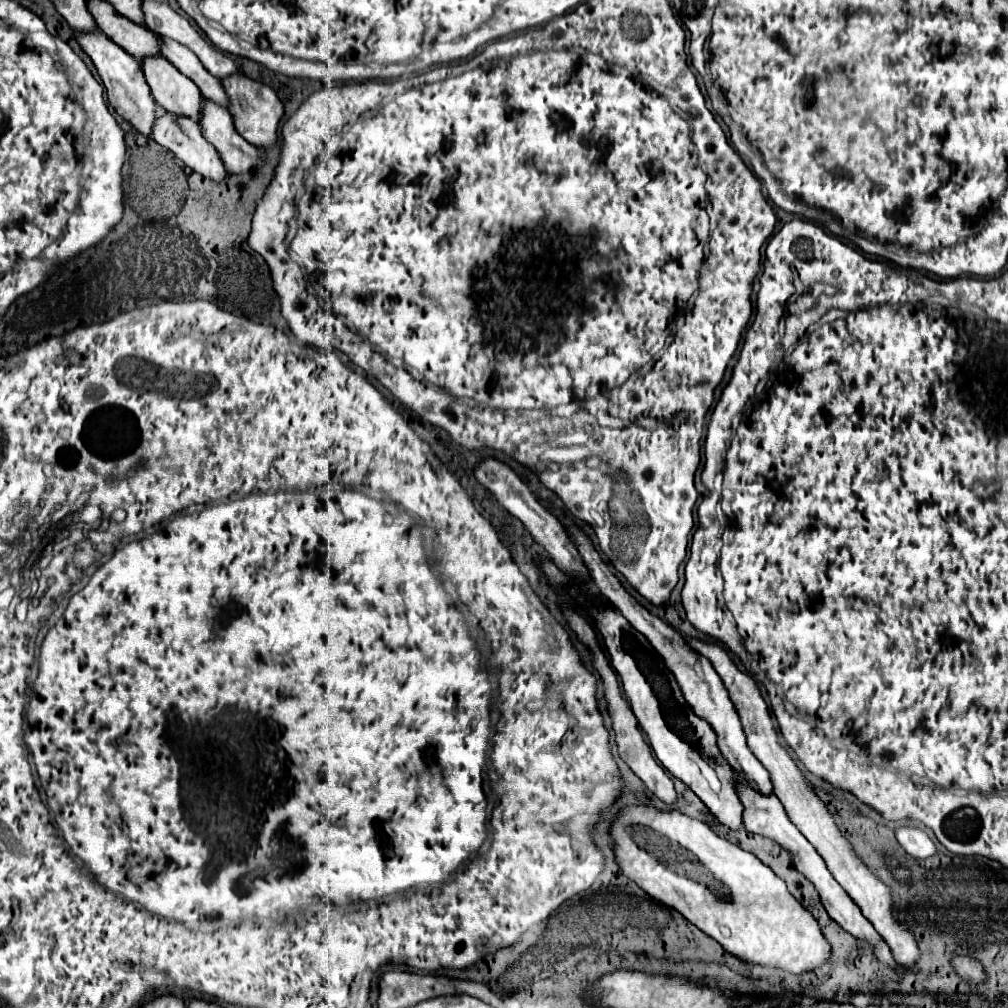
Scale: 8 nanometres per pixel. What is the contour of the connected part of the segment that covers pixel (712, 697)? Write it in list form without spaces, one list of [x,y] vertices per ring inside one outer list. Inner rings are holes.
[[[569,526],[567,530],[569,530],[571,538],[575,538],[575,544],[579,546],[579,552],[583,554],[583,560],[587,562],[587,566],[589,566],[589,570],[591,570],[591,578],[593,578],[595,588],[597,588],[605,598],[609,598],[609,602],[631,622],[631,626],[633,626],[637,632],[641,632],[641,634],[649,640],[649,644],[653,646],[653,650],[663,658],[667,670],[671,670],[671,674],[675,676],[675,680],[677,680],[677,684],[679,684],[679,688],[681,688],[683,698],[687,700],[687,704],[693,708],[693,712],[695,712],[699,718],[707,720],[709,726],[713,728],[713,732],[717,734],[717,746],[719,746],[721,754],[727,758],[729,766],[731,766],[731,768],[737,768],[737,764],[739,764],[739,770],[745,774],[745,778],[747,778],[751,784],[755,784],[757,790],[761,790],[763,794],[771,794],[771,780],[769,780],[769,776],[767,776],[767,770],[761,766],[759,760],[755,760],[753,752],[749,750],[749,746],[747,746],[747,742],[745,742],[745,734],[743,734],[743,730],[741,730],[739,716],[737,716],[737,712],[735,712],[735,708],[733,708],[733,704],[731,704],[731,700],[729,700],[729,694],[727,694],[727,690],[725,690],[725,686],[723,686],[719,674],[713,670],[711,662],[709,662],[703,654],[695,652],[695,650],[683,640],[683,636],[681,636],[679,632],[675,632],[671,626],[667,626],[661,618],[657,618],[657,616],[653,616],[651,612],[647,612],[631,594],[625,592],[625,588],[621,586],[621,582],[609,572],[607,564],[605,564],[605,562],[601,560],[601,556],[595,552],[595,548],[593,548],[593,544],[591,544],[591,540],[587,538],[585,532],[577,530],[575,526]]]

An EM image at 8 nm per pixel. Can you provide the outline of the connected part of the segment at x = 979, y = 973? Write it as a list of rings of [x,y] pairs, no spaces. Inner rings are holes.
[[[957,956],[953,960],[955,968],[957,968],[957,974],[967,980],[967,982],[983,982],[985,978],[985,972],[983,972],[983,966],[973,960],[973,958],[965,958],[965,956]]]

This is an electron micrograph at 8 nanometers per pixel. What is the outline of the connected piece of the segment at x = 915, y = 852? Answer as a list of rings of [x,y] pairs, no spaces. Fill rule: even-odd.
[[[903,826],[903,828],[899,828],[895,832],[895,836],[897,836],[899,844],[903,846],[903,850],[909,856],[917,858],[917,860],[929,858],[929,856],[933,856],[937,852],[933,840],[925,832],[921,832],[919,828],[915,828],[915,826]]]

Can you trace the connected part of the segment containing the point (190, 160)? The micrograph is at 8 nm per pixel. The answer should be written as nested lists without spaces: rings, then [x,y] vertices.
[[[159,106],[159,118],[155,118],[153,122],[153,130],[151,130],[151,138],[165,146],[167,150],[171,150],[179,160],[183,160],[189,168],[193,168],[195,172],[203,174],[205,178],[211,178],[215,182],[221,182],[225,176],[227,176],[227,170],[223,166],[223,162],[219,162],[219,154],[215,154],[215,148],[203,138],[201,130],[199,130],[199,124],[191,118],[185,118],[185,116],[175,116],[175,114],[169,114],[165,112],[161,106]]]

